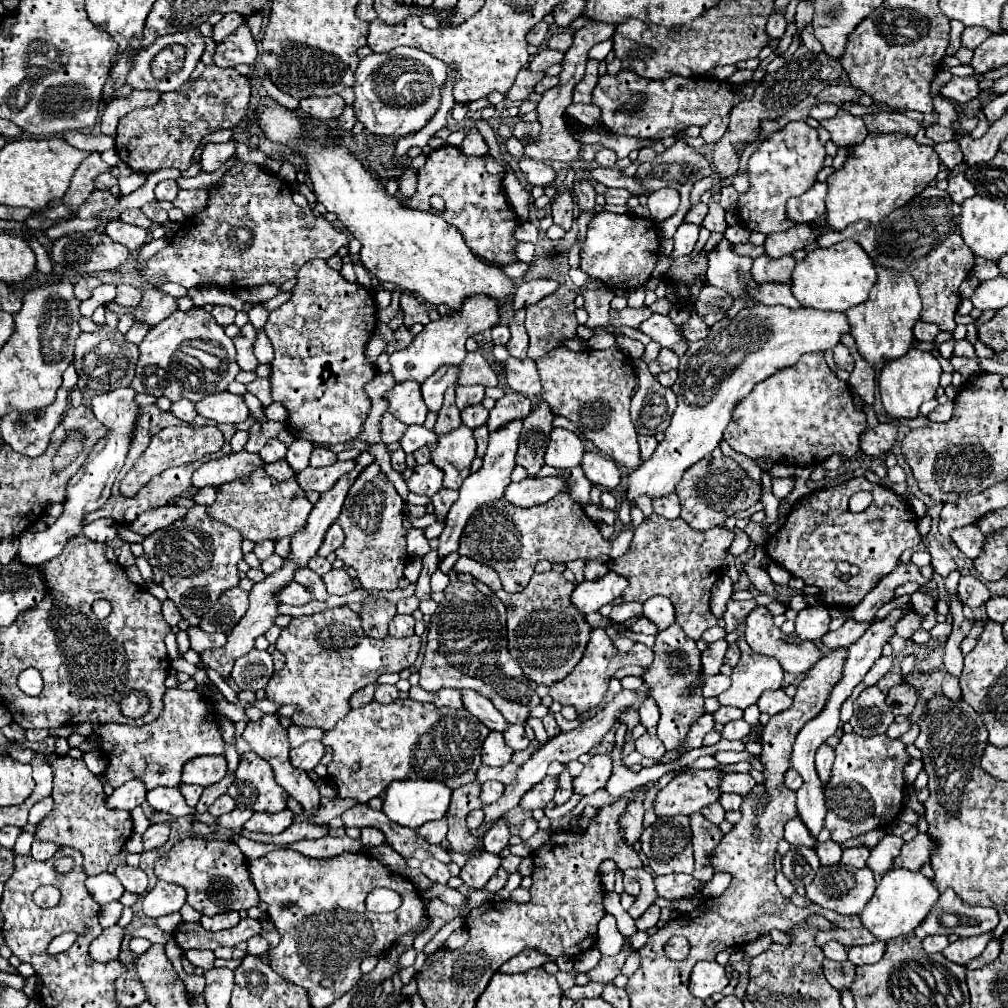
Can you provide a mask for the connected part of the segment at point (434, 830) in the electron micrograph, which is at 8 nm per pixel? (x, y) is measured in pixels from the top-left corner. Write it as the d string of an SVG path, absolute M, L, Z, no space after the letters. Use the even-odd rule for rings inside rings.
M446 817L440 819L440 821L424 823L422 827L416 829L416 833L418 833L420 837L424 837L428 843L434 843L434 845L438 845L438 843L442 843L442 841L446 839L446 831L448 831L448 821L446 821Z

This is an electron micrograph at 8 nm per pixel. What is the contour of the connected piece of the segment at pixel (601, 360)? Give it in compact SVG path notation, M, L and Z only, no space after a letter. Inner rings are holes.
M556 347L538 359L536 365L542 381L542 399L550 405L554 415L570 419L602 455L614 459L618 465L636 469L642 463L636 429L628 413L632 393L636 391L636 375L628 355L618 347L604 351L588 347L576 353L566 347Z

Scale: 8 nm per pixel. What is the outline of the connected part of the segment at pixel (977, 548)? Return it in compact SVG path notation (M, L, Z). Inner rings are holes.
M976 525L960 527L958 531L952 531L950 537L954 539L954 543L958 545L958 549L960 549L966 557L974 559L974 557L980 555L982 543L984 543L984 535L982 535L982 531L978 531Z

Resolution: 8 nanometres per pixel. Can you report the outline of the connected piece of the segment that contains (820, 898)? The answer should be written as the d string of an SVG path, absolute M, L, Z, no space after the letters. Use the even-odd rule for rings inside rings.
M836 863L834 867L818 869L818 875L812 879L810 885L806 885L806 897L812 903L824 909L836 911L840 915L860 915L860 911L866 907L866 903L874 895L874 889L876 889L876 879L868 867L856 869L856 867L846 867L844 863Z

